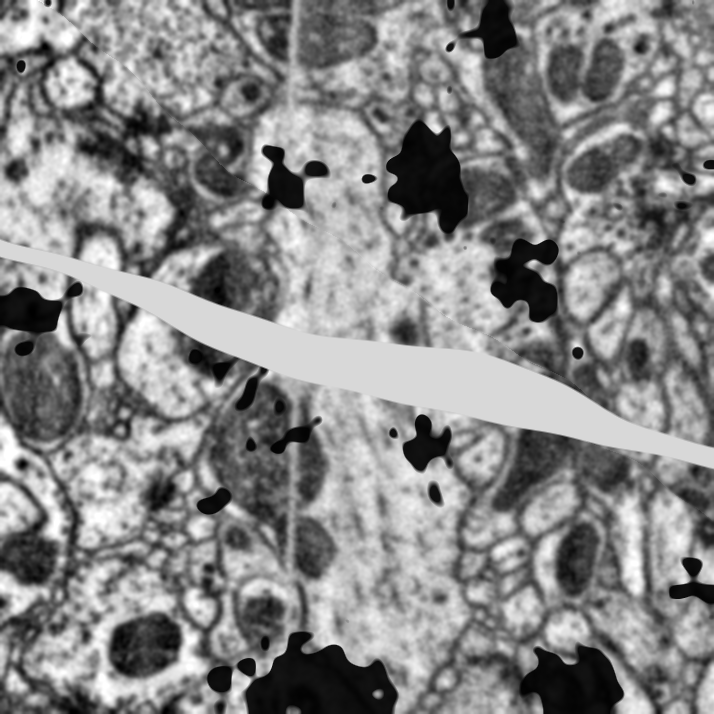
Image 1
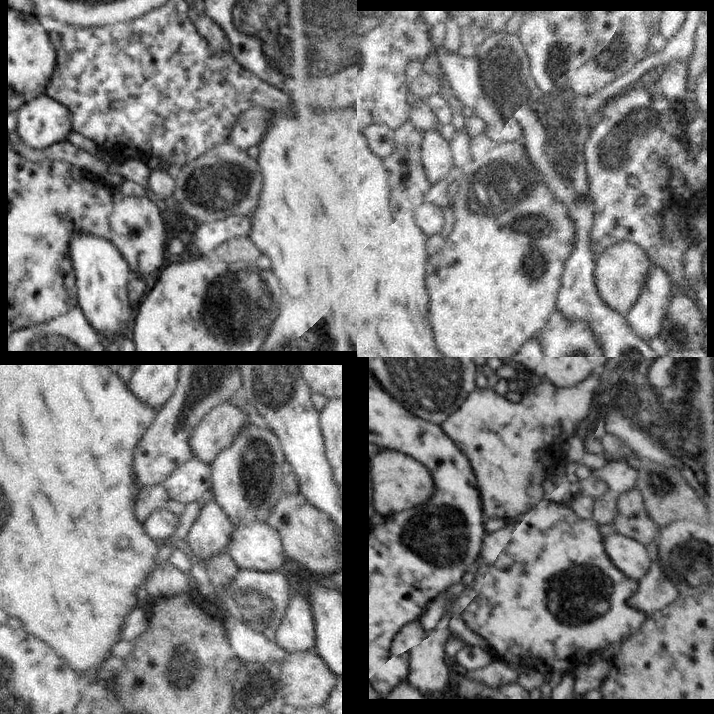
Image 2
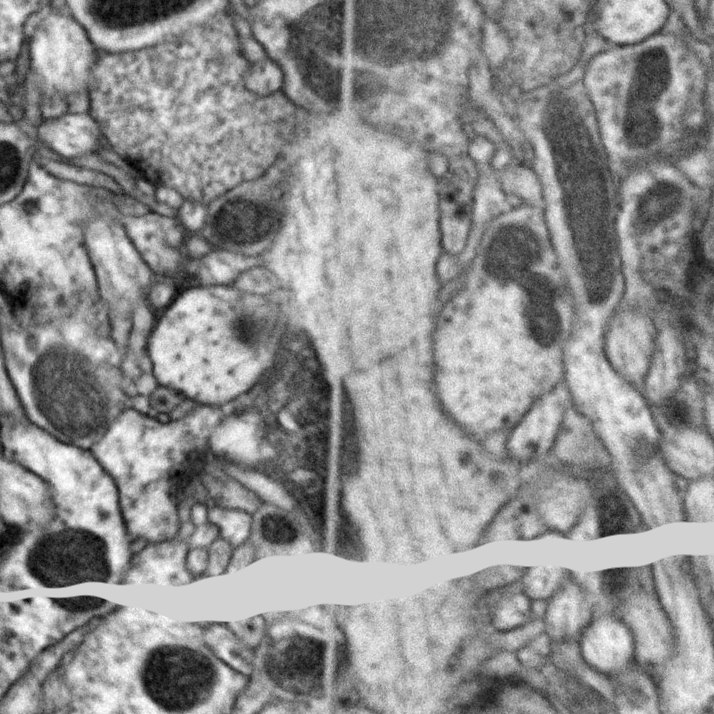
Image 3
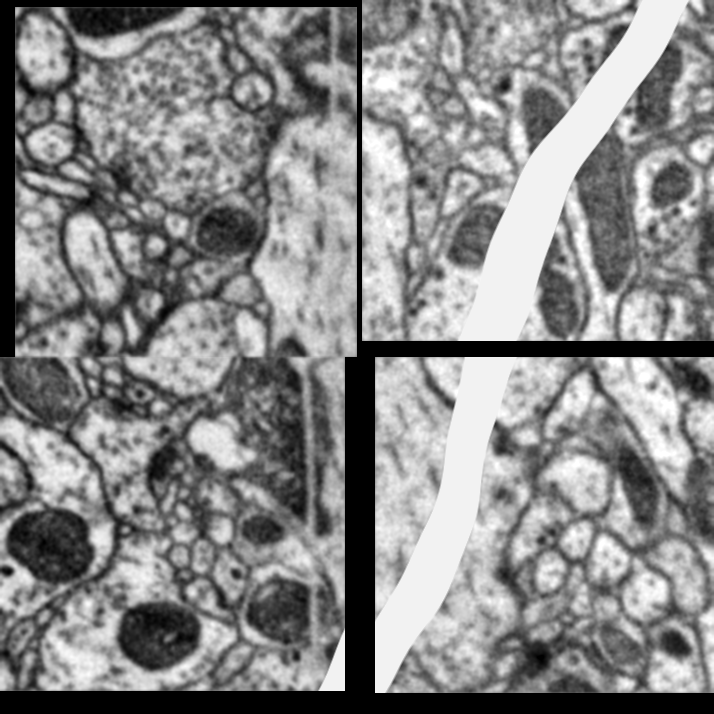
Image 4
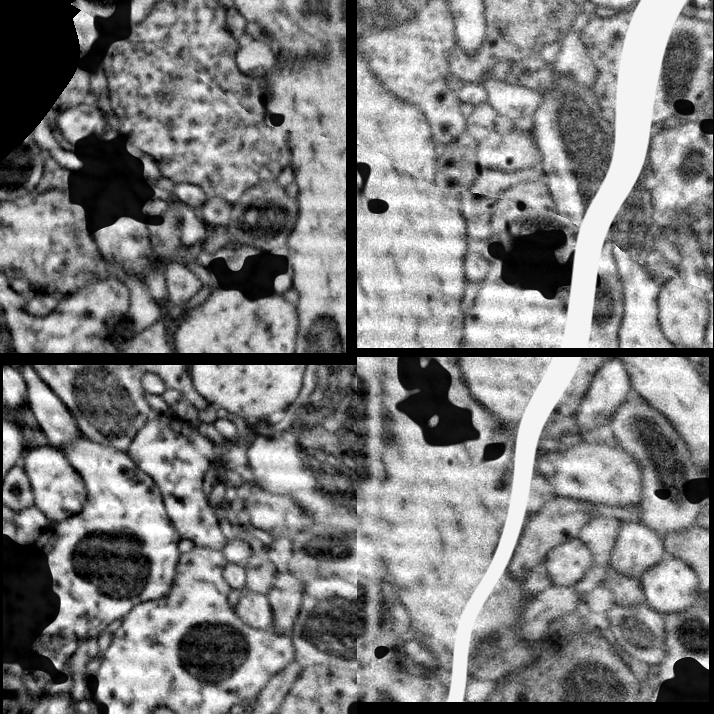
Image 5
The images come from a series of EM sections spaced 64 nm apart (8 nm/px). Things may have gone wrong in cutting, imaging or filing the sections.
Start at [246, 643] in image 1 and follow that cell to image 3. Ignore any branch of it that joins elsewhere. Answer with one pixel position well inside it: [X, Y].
[255, 697]

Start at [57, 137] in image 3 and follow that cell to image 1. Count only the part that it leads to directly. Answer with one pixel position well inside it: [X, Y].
[69, 83]

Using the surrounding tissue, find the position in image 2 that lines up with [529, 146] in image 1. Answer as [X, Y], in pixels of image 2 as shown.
[552, 130]

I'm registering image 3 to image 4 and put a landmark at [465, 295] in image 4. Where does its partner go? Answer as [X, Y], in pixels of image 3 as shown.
[491, 315]

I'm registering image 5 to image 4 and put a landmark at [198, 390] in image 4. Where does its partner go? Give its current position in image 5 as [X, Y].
[266, 412]

